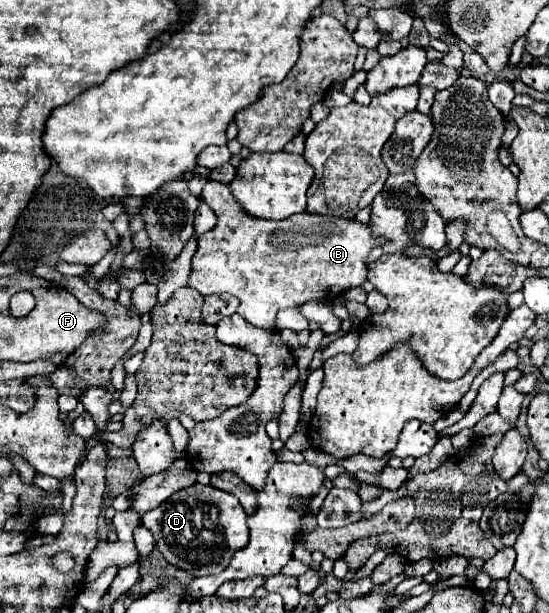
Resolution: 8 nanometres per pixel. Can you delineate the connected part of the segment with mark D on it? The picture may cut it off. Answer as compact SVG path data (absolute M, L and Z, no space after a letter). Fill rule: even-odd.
M194 484L192 488L174 492L160 508L146 512L142 516L142 526L146 526L156 540L158 550L168 564L190 572L192 576L220 574L232 560L236 550L248 544L246 512L236 500L236 496L222 492L214 486Z

